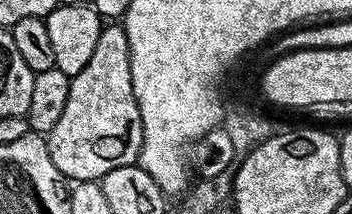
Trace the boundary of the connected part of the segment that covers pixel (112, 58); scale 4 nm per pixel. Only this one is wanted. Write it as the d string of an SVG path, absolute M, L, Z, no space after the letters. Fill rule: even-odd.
M109 23L95 42L95 55L69 83L63 116L47 135L51 163L70 182L100 182L107 171L132 165L140 158L143 127L131 83L131 51L124 24Z

